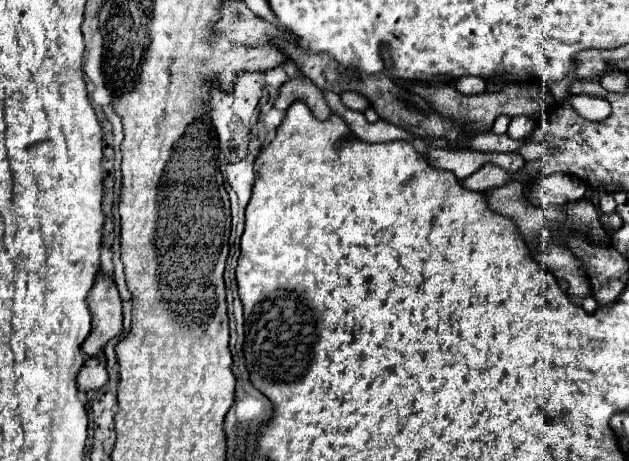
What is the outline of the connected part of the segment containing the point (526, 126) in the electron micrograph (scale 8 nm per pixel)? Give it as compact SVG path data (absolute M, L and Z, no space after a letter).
M517 116L511 119L507 134L512 140L524 142L534 132L534 128L536 128L536 120L534 118Z

